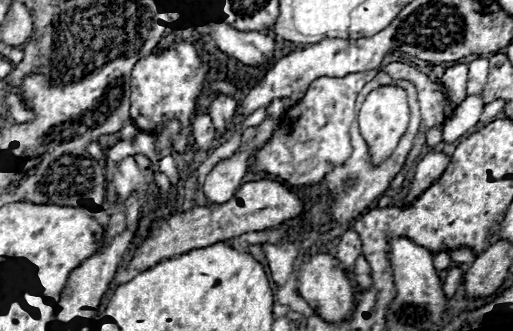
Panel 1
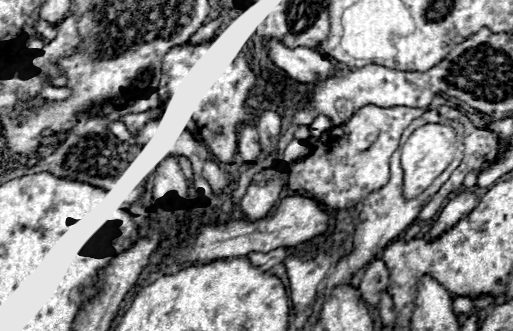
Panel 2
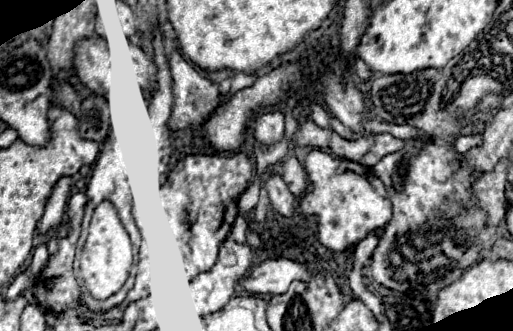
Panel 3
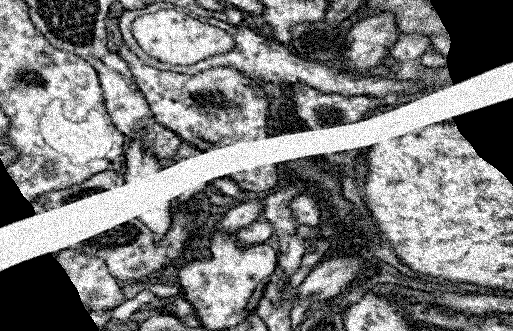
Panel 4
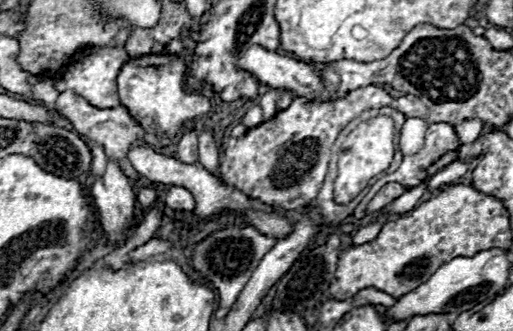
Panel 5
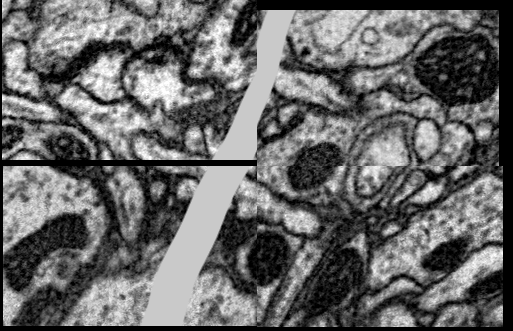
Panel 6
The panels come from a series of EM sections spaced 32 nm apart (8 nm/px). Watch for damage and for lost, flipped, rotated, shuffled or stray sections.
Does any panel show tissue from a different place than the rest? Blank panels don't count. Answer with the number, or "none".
none

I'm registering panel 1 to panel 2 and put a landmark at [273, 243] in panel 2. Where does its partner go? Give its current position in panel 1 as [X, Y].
[241, 229]

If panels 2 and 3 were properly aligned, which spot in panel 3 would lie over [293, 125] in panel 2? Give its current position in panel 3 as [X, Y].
[262, 217]

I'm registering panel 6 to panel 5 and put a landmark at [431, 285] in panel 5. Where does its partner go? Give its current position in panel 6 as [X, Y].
[462, 272]

